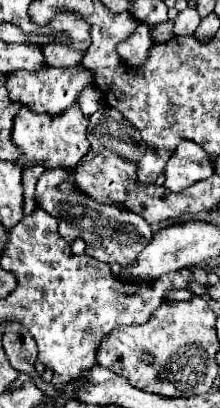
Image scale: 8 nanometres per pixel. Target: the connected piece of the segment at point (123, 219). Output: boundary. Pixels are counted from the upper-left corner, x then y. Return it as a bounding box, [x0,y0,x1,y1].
[36,169,152,265]

